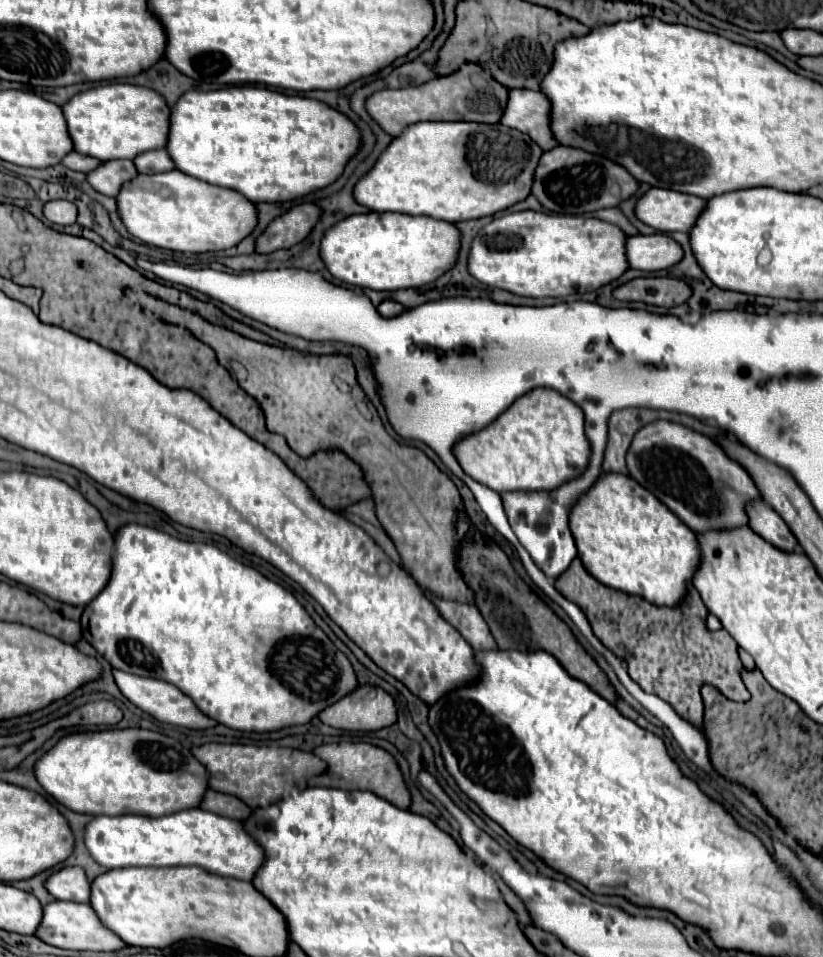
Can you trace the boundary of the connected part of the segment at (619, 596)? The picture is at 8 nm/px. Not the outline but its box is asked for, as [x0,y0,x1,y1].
[555,558,749,730]

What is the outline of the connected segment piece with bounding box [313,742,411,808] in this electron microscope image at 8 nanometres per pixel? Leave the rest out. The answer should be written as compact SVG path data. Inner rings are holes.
M341 742L341 744L323 744L323 746L317 746L313 750L315 756L319 756L329 772L337 774L339 778L343 778L345 782L349 782L353 788L359 788L359 790L369 790L381 798L385 798L387 802L395 804L397 808L409 808L411 804L411 798L409 798L409 792L405 788L405 782L403 782L403 776L393 760L393 756L389 752L385 752L383 748L377 748L373 744L365 744L365 742Z

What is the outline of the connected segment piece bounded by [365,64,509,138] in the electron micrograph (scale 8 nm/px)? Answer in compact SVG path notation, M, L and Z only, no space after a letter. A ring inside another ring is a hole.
M463 64L453 74L437 76L421 86L379 90L367 98L365 110L389 136L395 138L405 126L421 120L467 120L495 124L505 110L507 94L509 90L499 86L499 82L495 82L481 66Z

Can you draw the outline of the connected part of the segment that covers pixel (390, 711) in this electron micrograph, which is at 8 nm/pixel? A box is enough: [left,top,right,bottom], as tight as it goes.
[319,684,397,730]

